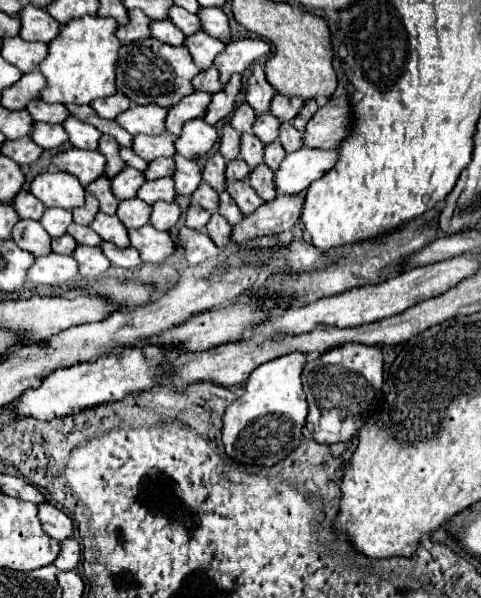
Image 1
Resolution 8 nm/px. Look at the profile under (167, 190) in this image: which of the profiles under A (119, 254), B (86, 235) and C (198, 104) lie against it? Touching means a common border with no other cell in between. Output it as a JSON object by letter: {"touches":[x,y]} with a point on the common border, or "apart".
{"A":"apart","B":"apart","C":"apart"}

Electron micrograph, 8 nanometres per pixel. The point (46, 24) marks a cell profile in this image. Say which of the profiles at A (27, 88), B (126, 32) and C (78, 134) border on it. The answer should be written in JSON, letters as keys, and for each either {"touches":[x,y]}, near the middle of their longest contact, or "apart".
{"A":"apart","B":"apart","C":"apart"}

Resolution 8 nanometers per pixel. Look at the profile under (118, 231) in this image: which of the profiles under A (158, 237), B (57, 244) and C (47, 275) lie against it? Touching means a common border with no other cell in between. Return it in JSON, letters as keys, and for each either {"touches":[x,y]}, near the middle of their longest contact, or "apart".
{"A":{"touches":[128,237]},"B":"apart","C":"apart"}

